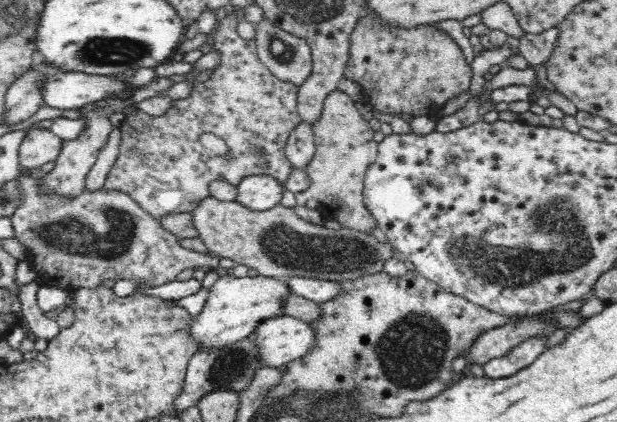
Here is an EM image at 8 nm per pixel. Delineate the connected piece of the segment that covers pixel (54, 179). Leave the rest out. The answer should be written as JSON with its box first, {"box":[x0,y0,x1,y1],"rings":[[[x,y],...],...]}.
{"box":[39,103,113,199],"rings":[[[93,103],[82,107],[82,114],[88,116],[88,127],[76,140],[65,141],[62,144],[61,152],[55,161],[55,168],[47,174],[39,174],[39,193],[41,195],[51,195],[63,197],[63,199],[74,199],[85,189],[86,176],[91,167],[97,160],[98,153],[108,142],[109,136],[113,130],[111,125],[111,110],[107,106],[104,110],[93,111]]]}

